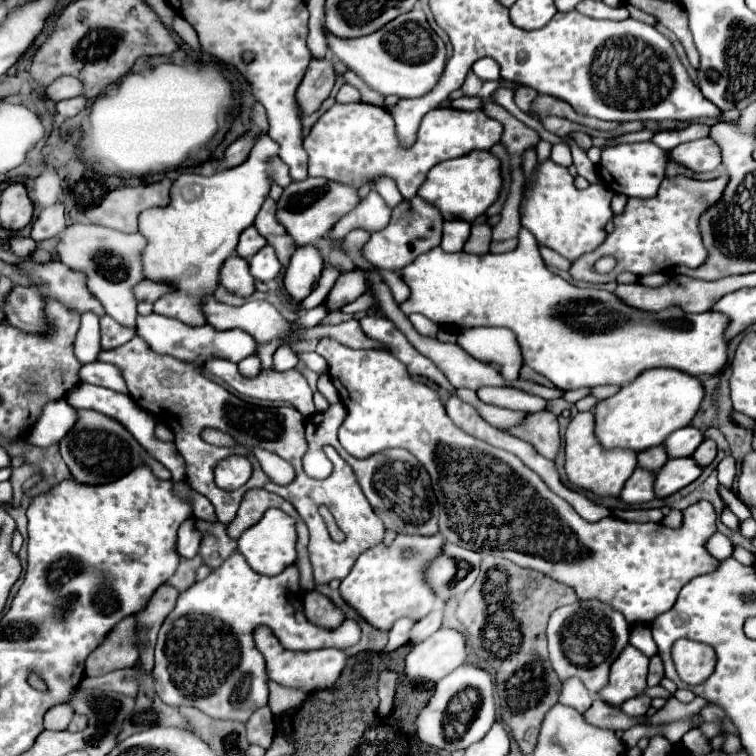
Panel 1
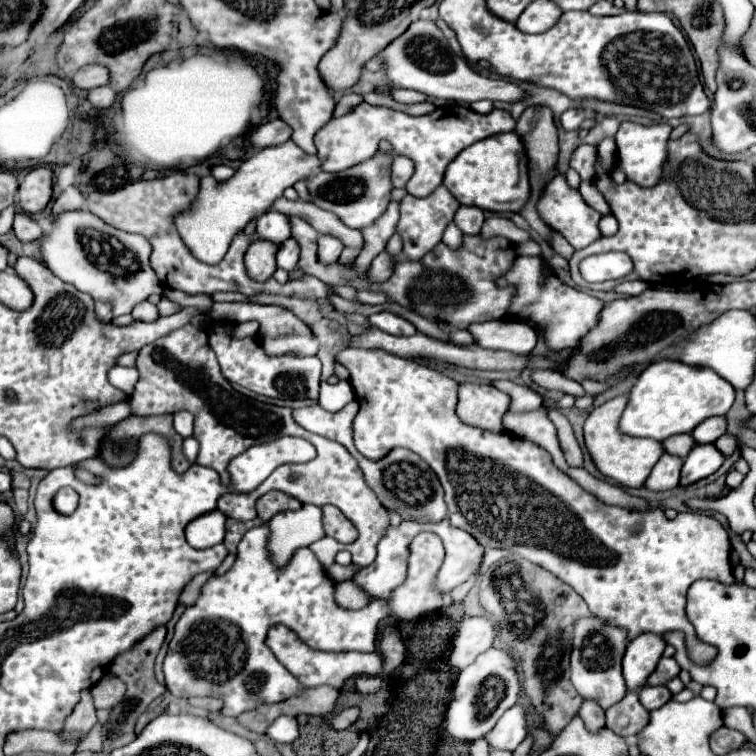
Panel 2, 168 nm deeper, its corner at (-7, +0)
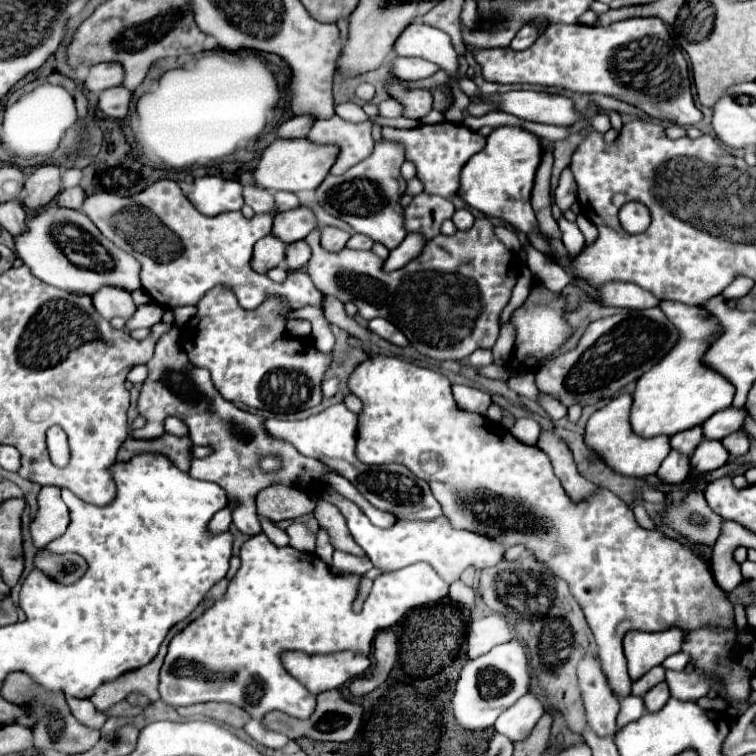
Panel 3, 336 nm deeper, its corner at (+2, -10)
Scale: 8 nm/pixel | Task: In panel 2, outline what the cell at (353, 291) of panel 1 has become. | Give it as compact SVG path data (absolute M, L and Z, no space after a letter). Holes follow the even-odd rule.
M381 252L369 268L369 278L371 280L387 280L393 274L393 258L389 256L389 252Z

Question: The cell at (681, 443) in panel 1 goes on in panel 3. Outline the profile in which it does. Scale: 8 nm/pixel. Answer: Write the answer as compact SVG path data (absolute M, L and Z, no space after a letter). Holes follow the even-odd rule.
M732 406L726 408L726 410L720 410L712 418L708 418L708 422L704 422L702 434L704 434L706 440L722 440L724 436L740 430L744 416L746 414L742 410L736 410Z

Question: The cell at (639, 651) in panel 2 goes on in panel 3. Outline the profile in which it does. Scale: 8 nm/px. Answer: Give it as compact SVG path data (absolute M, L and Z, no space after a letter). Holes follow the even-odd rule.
M678 628L664 632L638 632L632 630L624 638L624 654L628 660L628 676L638 680L650 668L660 666L664 658L680 650L684 634Z

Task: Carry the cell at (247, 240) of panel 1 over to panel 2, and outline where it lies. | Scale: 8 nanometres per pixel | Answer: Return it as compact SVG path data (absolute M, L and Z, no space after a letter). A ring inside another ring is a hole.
M269 210L263 216L259 216L257 220L257 234L263 240L273 240L275 244L285 242L287 238L291 238L291 222L289 216Z

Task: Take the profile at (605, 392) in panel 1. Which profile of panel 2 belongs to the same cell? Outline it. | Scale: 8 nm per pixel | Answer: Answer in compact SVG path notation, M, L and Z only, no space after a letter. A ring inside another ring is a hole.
M535 370L531 377L536 384L548 390L561 390L565 394L585 396L585 391L579 383L553 370Z

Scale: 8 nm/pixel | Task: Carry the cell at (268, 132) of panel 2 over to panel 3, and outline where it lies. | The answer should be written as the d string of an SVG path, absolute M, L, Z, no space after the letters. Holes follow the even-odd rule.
M294 116L286 122L280 122L276 128L276 138L304 138L312 126L310 116Z

